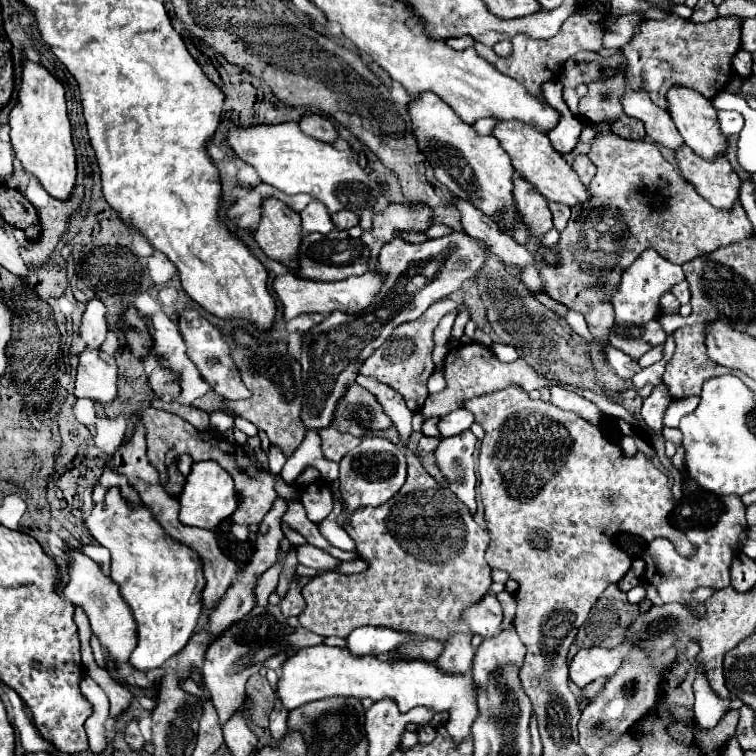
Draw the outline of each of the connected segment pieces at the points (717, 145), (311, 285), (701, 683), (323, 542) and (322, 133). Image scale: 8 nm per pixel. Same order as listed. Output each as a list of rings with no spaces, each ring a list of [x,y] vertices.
[[[673,87],[673,91],[669,91],[667,95],[669,101],[669,113],[671,119],[675,121],[683,141],[703,159],[717,159],[717,157],[725,157],[727,149],[729,149],[729,141],[725,137],[725,133],[721,131],[721,125],[717,123],[717,109],[711,105],[709,99],[705,99],[701,93],[689,89],[689,87]]]
[[[371,271],[359,277],[347,277],[343,281],[325,281],[325,283],[315,283],[313,279],[297,279],[297,275],[281,275],[273,281],[273,287],[283,303],[285,309],[285,319],[293,319],[301,313],[333,313],[333,311],[343,311],[349,315],[361,313],[369,303],[373,303],[377,291],[381,291],[381,283],[385,281],[381,271]]]
[[[697,663],[693,691],[695,691],[695,723],[705,731],[713,729],[727,711],[741,707],[741,699],[725,699],[711,689],[707,671],[703,669],[701,663]]]
[[[289,503],[289,509],[287,509],[287,513],[283,515],[283,521],[289,523],[293,529],[297,529],[311,545],[315,545],[315,547],[319,547],[319,549],[325,549],[327,553],[335,555],[339,561],[351,561],[351,559],[359,559],[359,557],[361,557],[361,555],[357,555],[355,551],[341,551],[341,549],[333,547],[333,545],[319,533],[317,525],[313,525],[313,523],[307,519],[301,503]]]
[[[307,115],[299,121],[299,127],[305,135],[315,137],[319,141],[327,141],[327,143],[335,143],[339,139],[339,133],[335,131],[335,125],[323,117],[323,115]]]

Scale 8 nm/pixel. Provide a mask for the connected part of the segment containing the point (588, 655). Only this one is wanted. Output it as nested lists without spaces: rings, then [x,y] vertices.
[[[589,647],[581,649],[571,663],[571,681],[579,687],[587,687],[597,679],[611,679],[623,663],[619,649]]]

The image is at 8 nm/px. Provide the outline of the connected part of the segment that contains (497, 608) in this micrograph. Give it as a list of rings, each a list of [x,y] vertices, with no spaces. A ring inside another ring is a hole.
[[[489,593],[477,607],[467,609],[463,619],[473,629],[473,633],[479,633],[481,637],[489,639],[489,637],[495,637],[501,633],[503,611],[501,611],[501,605],[495,599],[495,595]]]

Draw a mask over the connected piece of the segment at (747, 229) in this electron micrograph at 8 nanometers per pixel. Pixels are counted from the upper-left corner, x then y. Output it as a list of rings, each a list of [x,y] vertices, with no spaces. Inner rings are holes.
[[[603,133],[594,140],[588,156],[597,165],[597,173],[589,185],[593,197],[571,209],[571,227],[561,231],[557,243],[561,265],[541,265],[539,275],[549,295],[585,317],[593,343],[607,361],[605,349],[611,345],[607,335],[613,325],[613,311],[599,299],[597,289],[587,289],[591,283],[617,285],[621,273],[647,247],[653,247],[665,259],[683,265],[697,255],[707,255],[709,251],[717,251],[717,247],[739,243],[755,233],[741,203],[735,203],[729,211],[715,209],[679,175],[655,143]]]

